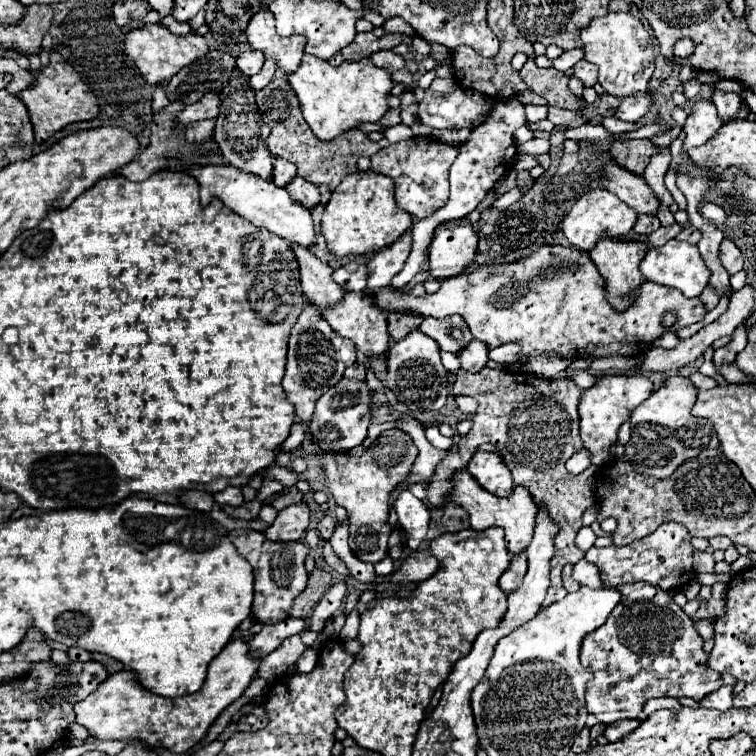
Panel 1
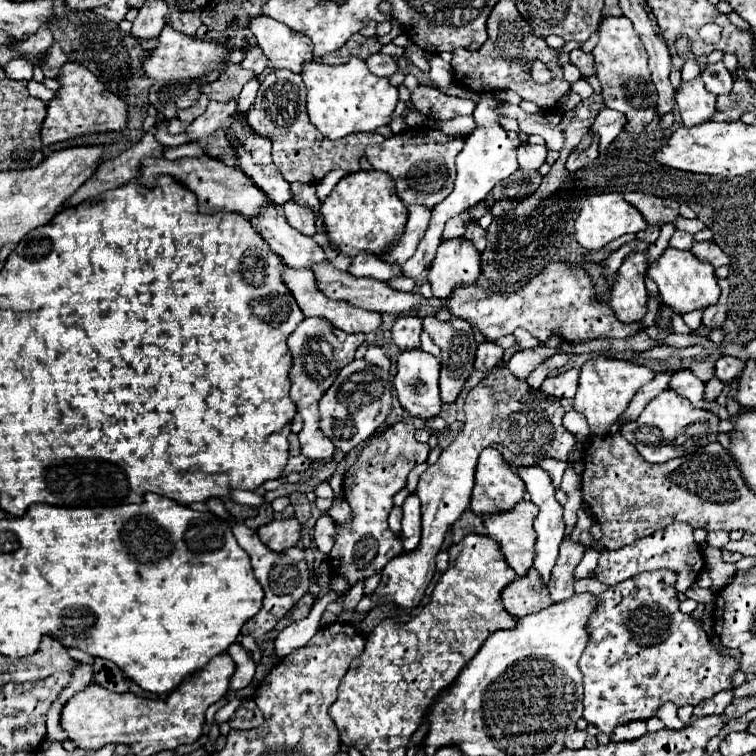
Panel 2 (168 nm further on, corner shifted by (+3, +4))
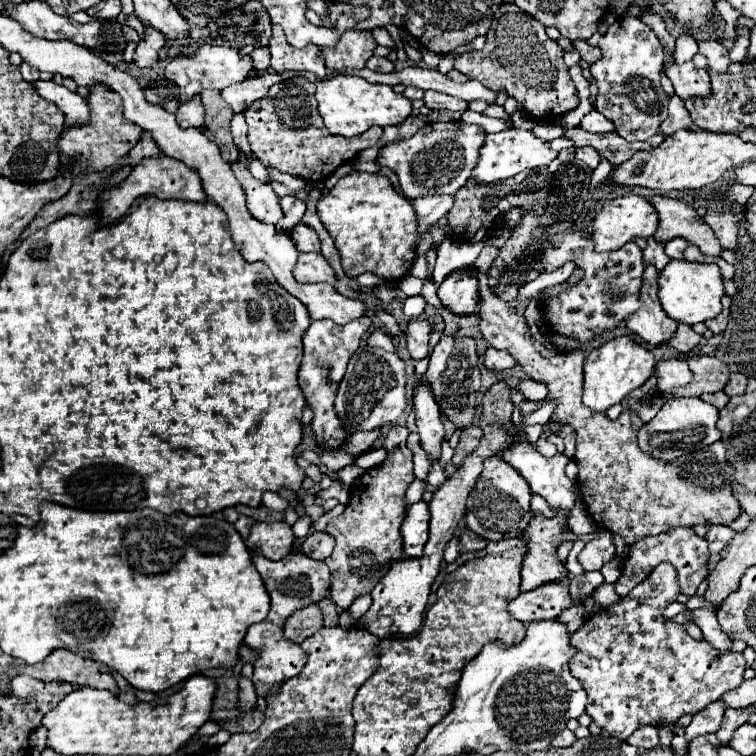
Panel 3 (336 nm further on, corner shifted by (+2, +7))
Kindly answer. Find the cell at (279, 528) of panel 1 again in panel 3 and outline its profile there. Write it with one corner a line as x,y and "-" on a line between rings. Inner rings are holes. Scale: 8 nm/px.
284,521
278,523
254,523
250,529
250,537
246,539
246,545
252,553
262,553
272,561
282,559
292,551
294,545
294,533
292,527

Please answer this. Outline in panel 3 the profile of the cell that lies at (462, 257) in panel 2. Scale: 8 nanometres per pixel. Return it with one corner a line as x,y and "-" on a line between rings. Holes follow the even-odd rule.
470,269
450,273
438,287
442,305
454,315
470,315
478,305
478,277

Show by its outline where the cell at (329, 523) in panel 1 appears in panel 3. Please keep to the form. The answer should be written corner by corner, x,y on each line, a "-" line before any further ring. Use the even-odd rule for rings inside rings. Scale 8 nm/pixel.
314,531
314,533
310,533
304,539
302,551
304,551
304,555
308,555
312,559
320,559
322,561
322,559
326,559
332,553
334,541
336,539
330,533
326,533
326,531

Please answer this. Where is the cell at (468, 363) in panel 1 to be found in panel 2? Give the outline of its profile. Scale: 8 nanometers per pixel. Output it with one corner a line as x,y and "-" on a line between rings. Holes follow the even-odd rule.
483,342
477,348
477,360
475,360
475,370
491,370
495,366
499,366
499,362
503,360
505,350
493,342

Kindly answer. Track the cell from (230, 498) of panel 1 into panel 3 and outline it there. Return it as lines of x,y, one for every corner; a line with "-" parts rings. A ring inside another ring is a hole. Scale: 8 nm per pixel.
266,491
266,493
262,495
262,503
264,503
266,507
270,507
270,509
276,509
276,511
284,511
286,507
290,507
286,499
282,499
278,493
272,493
272,491

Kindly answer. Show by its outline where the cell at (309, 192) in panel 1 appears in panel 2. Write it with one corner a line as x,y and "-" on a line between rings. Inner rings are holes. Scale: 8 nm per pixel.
287,202
283,206
283,212
287,214
287,220
291,222
291,226
297,228
299,232
303,232
305,236
313,236
317,232
315,220
313,220
313,212
309,208
299,206
297,202

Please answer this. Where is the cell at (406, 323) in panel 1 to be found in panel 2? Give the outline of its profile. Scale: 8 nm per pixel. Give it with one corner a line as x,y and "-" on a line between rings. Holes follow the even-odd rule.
403,316
393,324
393,342
401,348
401,350
413,350
413,348
421,348
419,342
419,334
423,330
423,320
421,318
411,318
411,316

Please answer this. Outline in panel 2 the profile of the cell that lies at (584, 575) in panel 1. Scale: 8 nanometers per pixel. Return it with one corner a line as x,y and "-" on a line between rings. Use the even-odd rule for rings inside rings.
653,570
637,574
619,586
609,586
607,592
597,596
597,602
599,606
593,610
587,622
589,642
581,656
579,670
583,672
585,688
583,718
601,732
611,734
619,724
649,720
663,702
673,702
675,706
697,706
699,702
705,702
723,690
735,688
733,674
741,668
739,660
717,652
709,636
703,632
701,622
679,612
675,572

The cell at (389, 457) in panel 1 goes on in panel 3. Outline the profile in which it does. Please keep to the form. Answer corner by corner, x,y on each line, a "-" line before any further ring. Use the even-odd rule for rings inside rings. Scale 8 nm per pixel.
402,425
388,429
382,445
388,451
386,459
378,467
368,469
352,483
350,501
344,513
338,519
332,519
326,527
326,531
336,537
336,547
326,559
332,575
330,595
332,601
342,609
350,607
358,595
370,593
388,571
390,563
404,557
400,535
400,525
406,511
404,493
408,485
416,479
412,469
412,451
406,447
408,433
410,431

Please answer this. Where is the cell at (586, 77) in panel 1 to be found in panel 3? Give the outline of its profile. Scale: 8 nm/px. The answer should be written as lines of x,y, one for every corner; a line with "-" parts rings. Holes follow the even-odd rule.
576,41
574,47
580,51
582,59
588,63
594,63
596,59
600,59
600,49
598,47
590,47
586,41

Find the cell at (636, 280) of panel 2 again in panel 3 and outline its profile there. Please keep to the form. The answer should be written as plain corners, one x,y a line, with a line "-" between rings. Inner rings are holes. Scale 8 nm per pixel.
646,265
644,267
644,275
642,275
642,287
640,287
640,309
630,313
624,323
626,327
640,335
644,341
652,343
652,345
658,345
658,343
666,343
678,323
674,323
674,319
670,319
666,315
666,311
660,307
660,301
658,301
658,273
656,273
656,267
654,265

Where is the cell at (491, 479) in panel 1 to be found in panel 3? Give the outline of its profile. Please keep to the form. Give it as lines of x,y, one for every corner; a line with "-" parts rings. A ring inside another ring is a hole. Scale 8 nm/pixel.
502,457
484,459
484,471
466,503
466,525
488,541
520,537
530,519
532,491
522,475
510,467

